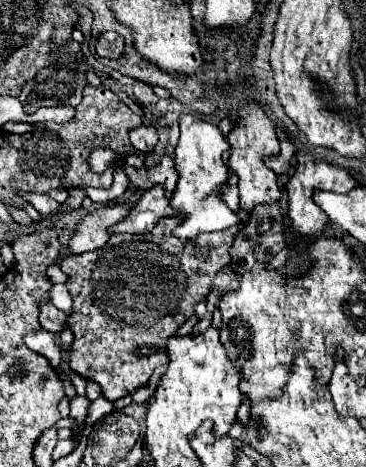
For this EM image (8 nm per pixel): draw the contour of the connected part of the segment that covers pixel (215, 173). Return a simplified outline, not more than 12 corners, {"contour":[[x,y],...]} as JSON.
{"contour":[[180,117],[176,237],[240,223],[220,189],[230,145],[216,125]]}

